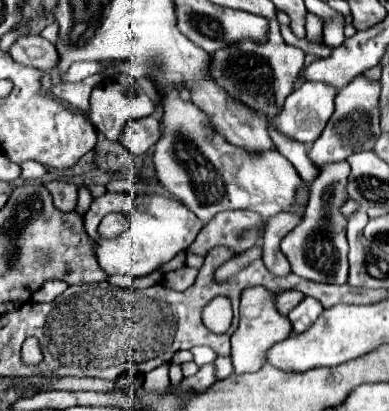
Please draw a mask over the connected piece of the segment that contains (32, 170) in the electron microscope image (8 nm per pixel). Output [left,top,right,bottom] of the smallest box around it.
[20,160,46,180]

